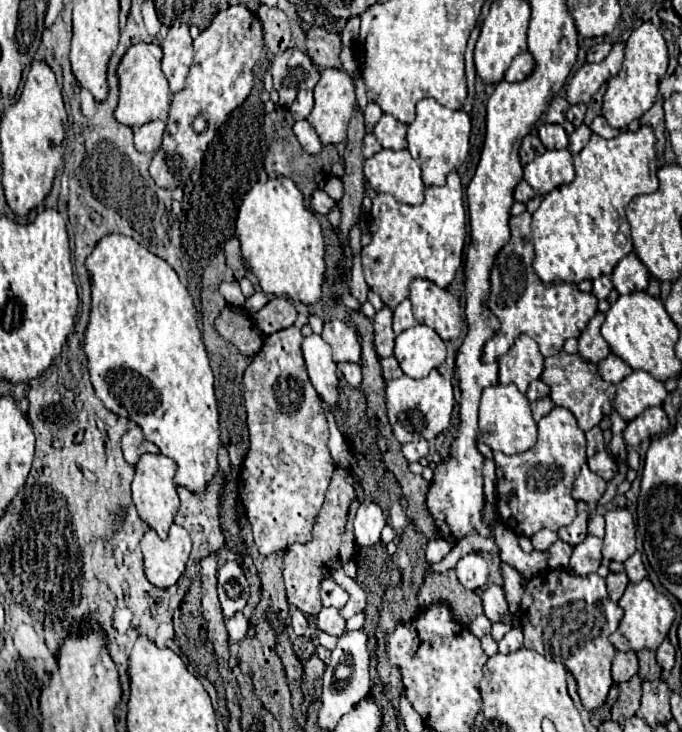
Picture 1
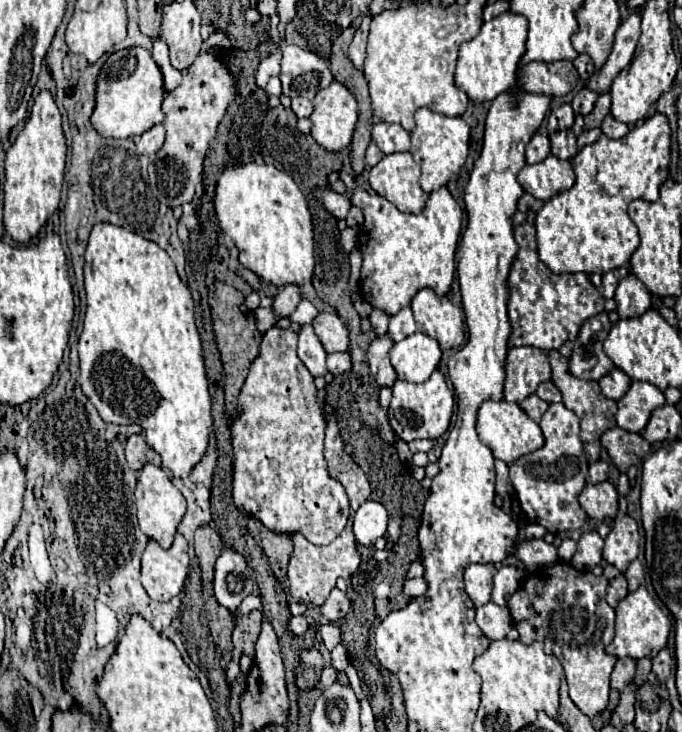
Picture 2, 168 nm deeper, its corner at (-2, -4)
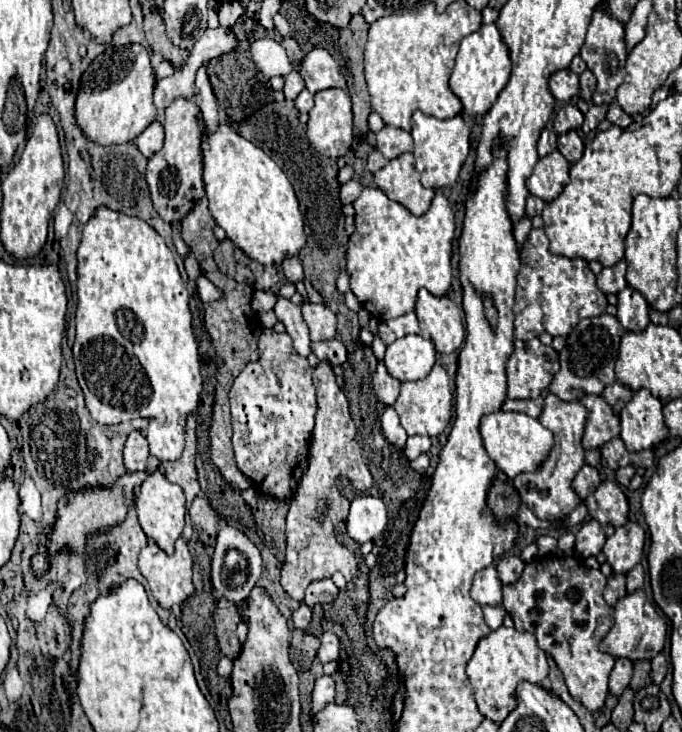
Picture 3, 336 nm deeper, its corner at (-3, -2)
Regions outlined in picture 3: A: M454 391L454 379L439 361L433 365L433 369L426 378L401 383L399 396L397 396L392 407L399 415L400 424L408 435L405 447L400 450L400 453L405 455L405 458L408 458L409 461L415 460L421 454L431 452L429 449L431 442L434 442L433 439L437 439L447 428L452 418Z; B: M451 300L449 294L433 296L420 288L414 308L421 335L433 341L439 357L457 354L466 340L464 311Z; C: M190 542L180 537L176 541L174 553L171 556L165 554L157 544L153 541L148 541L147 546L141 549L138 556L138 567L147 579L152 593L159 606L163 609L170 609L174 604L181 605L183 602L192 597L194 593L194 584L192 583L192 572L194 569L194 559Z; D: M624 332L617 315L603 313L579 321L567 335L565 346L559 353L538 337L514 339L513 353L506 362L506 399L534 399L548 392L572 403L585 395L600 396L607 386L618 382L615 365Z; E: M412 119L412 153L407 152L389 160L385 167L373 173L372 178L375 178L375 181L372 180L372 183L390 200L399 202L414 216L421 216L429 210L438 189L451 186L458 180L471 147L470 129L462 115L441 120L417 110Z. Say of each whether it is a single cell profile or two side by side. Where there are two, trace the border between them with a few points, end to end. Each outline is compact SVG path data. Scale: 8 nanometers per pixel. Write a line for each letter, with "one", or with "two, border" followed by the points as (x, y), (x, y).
A: two, border (408, 437), (410, 435), (424, 434), (433, 438)
B: one
C: one
D: two, border (558, 353), (559, 368), (550, 381), (547, 391)
E: two, border (412, 152), (419, 181), (425, 187), (436, 190)

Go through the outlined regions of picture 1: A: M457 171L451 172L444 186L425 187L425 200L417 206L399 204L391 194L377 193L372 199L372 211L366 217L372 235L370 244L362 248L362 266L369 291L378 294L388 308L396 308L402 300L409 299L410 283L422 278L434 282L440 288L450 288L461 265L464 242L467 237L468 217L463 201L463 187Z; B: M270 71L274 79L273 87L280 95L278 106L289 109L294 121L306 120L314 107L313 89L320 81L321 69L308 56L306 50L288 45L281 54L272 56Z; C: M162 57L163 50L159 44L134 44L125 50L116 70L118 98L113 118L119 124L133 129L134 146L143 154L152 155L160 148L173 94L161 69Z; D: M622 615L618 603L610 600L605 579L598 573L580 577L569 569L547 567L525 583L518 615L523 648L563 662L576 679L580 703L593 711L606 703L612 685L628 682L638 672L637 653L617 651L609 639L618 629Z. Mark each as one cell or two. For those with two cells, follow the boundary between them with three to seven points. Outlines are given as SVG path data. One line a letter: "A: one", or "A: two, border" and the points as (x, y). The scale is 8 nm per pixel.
A: one
B: two, border (312, 91), (300, 91), (289, 105), (289, 108)
C: two, border (164, 121), (152, 119), (133, 129)
D: two, border (617, 651), (610, 664), (610, 675), (614, 683)

